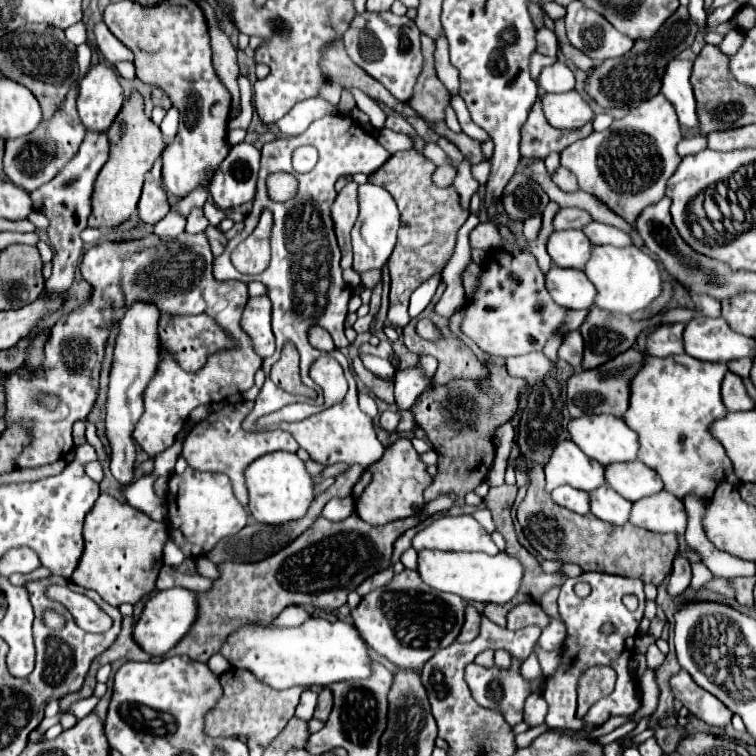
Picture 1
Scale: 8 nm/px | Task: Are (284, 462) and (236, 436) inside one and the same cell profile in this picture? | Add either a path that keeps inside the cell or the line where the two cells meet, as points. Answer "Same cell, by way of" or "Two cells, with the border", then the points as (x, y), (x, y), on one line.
Two cells, with the border (247, 508), (248, 496), (244, 477), (246, 467), (262, 457), (262, 455), (276, 451), (297, 453)

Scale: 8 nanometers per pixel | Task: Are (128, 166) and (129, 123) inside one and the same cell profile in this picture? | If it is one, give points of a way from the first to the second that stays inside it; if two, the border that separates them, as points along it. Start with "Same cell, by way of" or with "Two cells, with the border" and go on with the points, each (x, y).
Same cell, by way of (126, 145)

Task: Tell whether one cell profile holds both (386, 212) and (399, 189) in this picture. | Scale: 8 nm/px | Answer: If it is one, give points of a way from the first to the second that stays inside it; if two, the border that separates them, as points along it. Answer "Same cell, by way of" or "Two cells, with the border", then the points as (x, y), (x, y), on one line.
Two cells, with the border (369, 182), (386, 189), (394, 198), (399, 211), (401, 225), (397, 232), (397, 243), (387, 264)

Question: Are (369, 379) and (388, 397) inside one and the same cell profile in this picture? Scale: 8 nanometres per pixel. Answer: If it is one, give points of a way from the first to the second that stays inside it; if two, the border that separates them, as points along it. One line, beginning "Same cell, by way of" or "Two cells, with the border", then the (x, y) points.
Same cell, by way of (377, 386)

